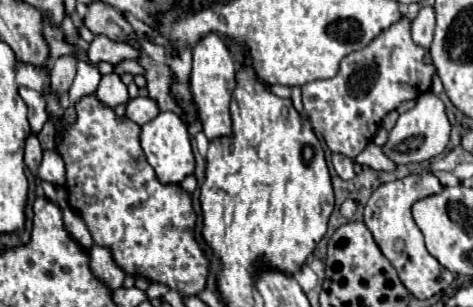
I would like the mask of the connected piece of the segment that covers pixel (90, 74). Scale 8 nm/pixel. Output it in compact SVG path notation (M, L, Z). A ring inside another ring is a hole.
M78 62L78 74L76 74L76 78L72 82L70 92L68 92L70 94L70 108L68 108L66 116L64 116L66 122L74 122L72 104L76 102L76 98L82 98L86 94L94 94L96 88L98 88L98 84L100 84L100 78L102 76L100 76L100 72L96 68L88 66L86 62Z

